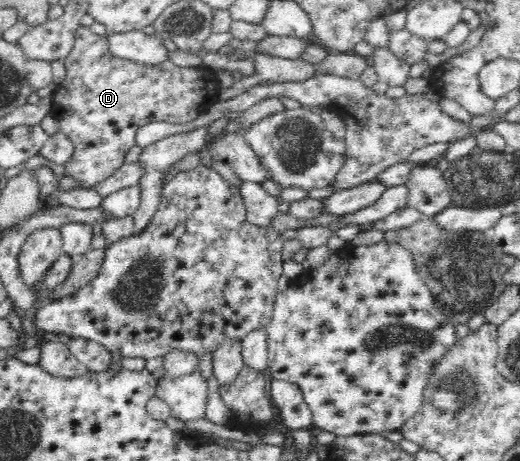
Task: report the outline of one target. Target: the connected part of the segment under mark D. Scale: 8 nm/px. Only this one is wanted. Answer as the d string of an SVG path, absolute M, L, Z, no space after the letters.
M79 26L74 32L73 48L64 58L64 64L66 76L51 95L51 113L57 119L59 130L75 146L71 160L65 164L65 176L73 178L79 189L95 189L123 166L127 154L135 146L135 133L141 126L155 121L187 124L219 100L220 82L212 68L203 64L176 67L171 62L157 67L143 67L132 60L116 57L109 50L108 35L94 34L87 26Z

